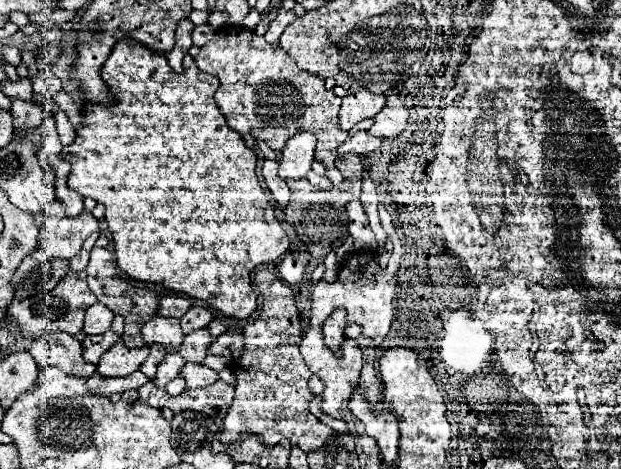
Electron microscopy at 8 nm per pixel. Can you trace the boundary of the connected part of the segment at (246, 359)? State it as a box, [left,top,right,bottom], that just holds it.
[220,270,332,453]

